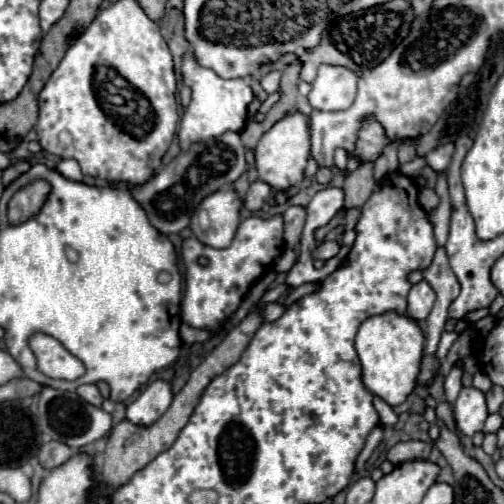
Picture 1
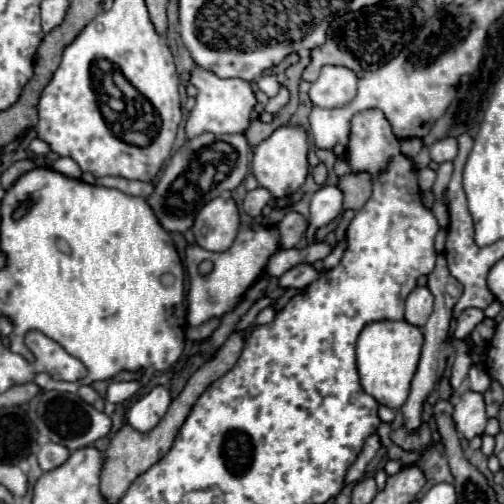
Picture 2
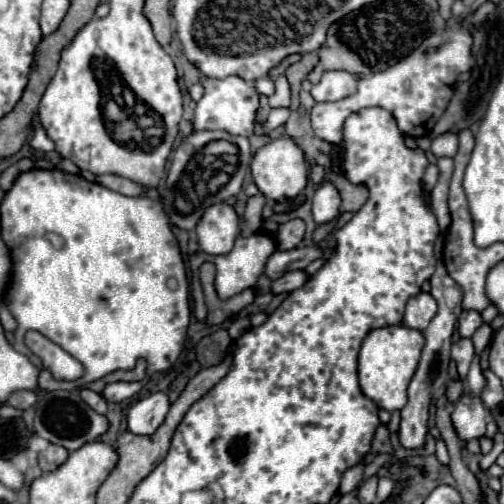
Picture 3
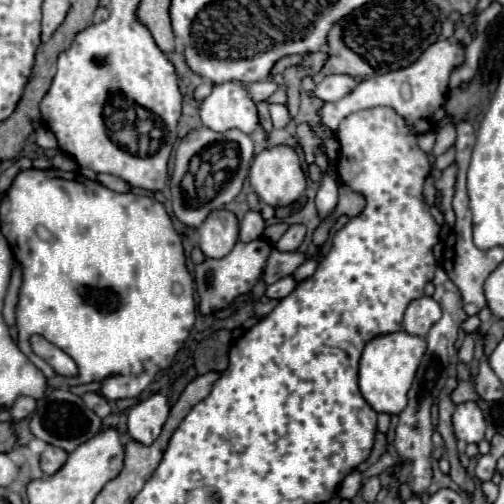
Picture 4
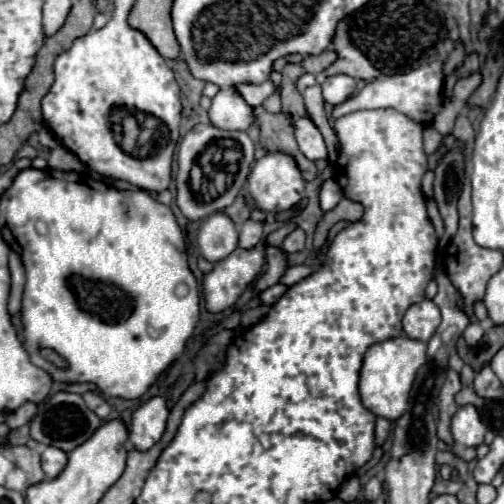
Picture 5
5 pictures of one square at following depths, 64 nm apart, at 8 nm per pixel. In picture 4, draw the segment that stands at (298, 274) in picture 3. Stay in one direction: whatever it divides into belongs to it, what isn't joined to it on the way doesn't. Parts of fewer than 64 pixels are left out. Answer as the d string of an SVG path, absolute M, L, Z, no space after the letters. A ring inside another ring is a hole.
M286 276L286 278L282 278L282 280L278 280L276 284L270 284L268 288L266 288L266 296L268 298L274 298L274 300L282 300L284 296L288 296L294 288L296 288L296 280L292 278L292 276Z

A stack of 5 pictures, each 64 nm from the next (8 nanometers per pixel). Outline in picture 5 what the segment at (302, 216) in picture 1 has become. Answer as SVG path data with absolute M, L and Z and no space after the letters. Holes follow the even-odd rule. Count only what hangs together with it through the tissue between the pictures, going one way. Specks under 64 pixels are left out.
M296 228L290 236L286 236L286 240L282 242L282 250L286 254L294 254L294 252L300 252L304 250L304 244L306 244L306 234L302 228Z

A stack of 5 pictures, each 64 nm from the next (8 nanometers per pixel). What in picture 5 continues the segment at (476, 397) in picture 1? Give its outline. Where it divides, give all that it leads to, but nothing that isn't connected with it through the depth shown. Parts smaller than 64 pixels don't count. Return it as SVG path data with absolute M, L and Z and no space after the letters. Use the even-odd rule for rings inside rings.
M460 406L452 418L452 436L456 444L466 448L476 448L484 442L486 426L482 424L478 410L474 406Z

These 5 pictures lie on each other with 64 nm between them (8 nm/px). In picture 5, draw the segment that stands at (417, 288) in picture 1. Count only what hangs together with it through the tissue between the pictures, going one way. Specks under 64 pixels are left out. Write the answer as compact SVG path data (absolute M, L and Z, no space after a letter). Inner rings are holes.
M432 300L412 304L412 308L408 308L408 312L404 314L402 324L408 338L428 342L440 324L440 310Z

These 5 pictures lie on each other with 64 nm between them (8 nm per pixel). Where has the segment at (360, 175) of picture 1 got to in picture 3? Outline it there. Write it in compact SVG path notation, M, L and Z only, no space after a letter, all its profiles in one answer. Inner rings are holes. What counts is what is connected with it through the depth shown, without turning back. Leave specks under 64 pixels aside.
M336 174L330 180L332 180L332 184L338 188L338 192L342 196L340 212L358 212L364 206L364 202L368 200L368 190L364 186L350 184L342 174Z

